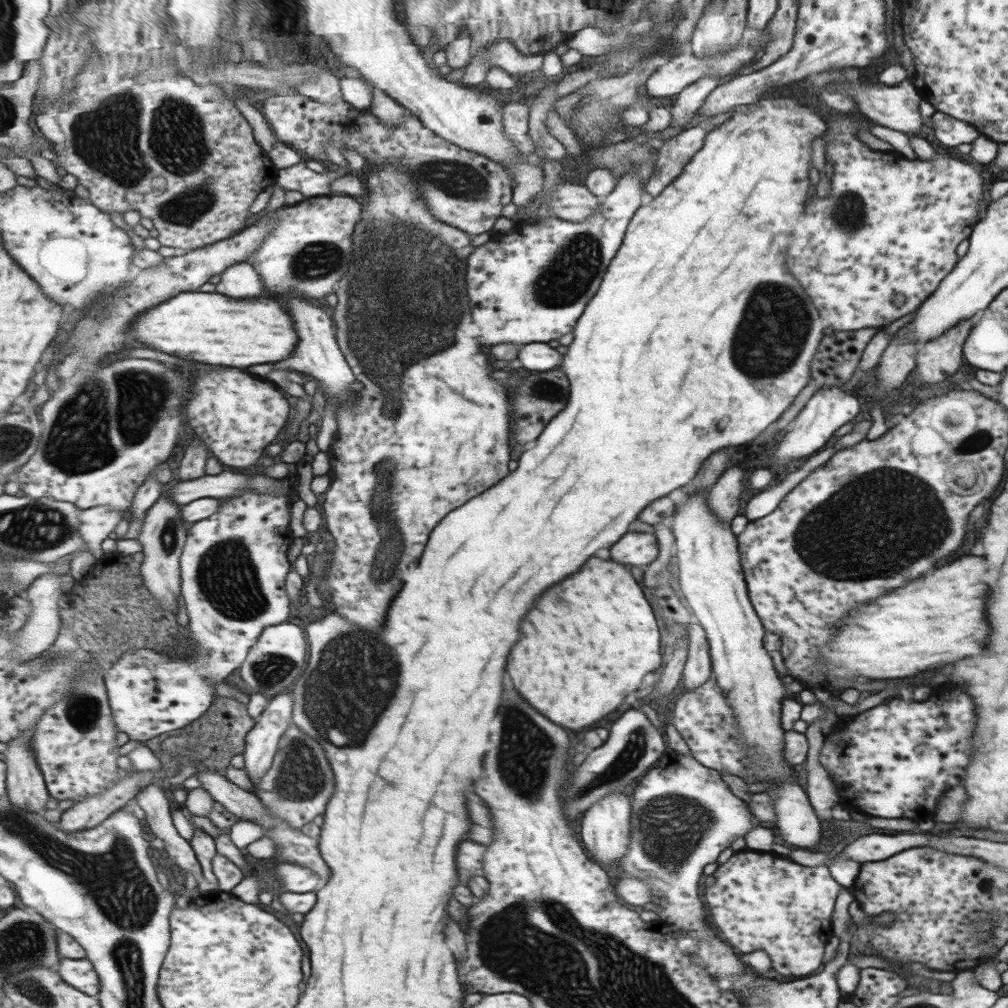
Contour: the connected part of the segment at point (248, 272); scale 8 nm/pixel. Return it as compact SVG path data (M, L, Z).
M241 262L224 272L222 284L217 286L218 292L232 298L256 298L264 294L264 280L259 271L248 262Z

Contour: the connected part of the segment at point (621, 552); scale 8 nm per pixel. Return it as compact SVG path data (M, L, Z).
M628 532L616 546L610 548L610 558L616 562L645 566L655 560L659 554L659 545L654 533Z

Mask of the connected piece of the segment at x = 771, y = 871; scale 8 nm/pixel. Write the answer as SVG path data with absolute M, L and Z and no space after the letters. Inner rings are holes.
M738 852L734 854L726 864L714 872L716 884L712 888L706 886L706 902L712 910L722 912L710 912L714 918L714 924L720 928L724 938L736 946L740 952L754 952L764 950L771 958L771 967L784 976L812 975L814 970L822 966L824 960L824 946L828 944L828 938L832 936L830 928L830 916L834 912L834 902L842 890L842 886L834 880L827 866L808 868L788 858L774 858L773 852Z

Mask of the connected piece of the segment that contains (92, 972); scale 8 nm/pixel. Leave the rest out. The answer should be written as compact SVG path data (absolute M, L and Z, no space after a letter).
M64 958L62 960L60 972L66 982L79 988L86 994L98 996L103 989L101 976L92 960Z

